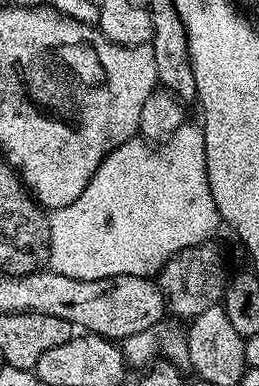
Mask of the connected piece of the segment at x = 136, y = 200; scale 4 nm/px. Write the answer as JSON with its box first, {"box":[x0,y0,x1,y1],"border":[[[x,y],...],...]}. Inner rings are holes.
{"box":[49,122,221,280],"border":[[[185,122],[179,129],[162,141],[158,146],[152,146],[142,138],[132,138],[121,146],[114,148],[97,166],[89,186],[81,190],[79,197],[69,206],[61,206],[50,213],[51,225],[51,254],[49,257],[50,271],[57,274],[65,274],[65,278],[77,278],[78,280],[100,280],[110,276],[151,276],[158,273],[159,269],[167,263],[168,258],[176,256],[186,248],[197,248],[200,244],[208,243],[218,228],[221,228],[217,202],[213,202],[213,190],[209,190],[209,178],[207,177],[207,163],[205,162],[205,138],[202,127],[198,123]]]}

